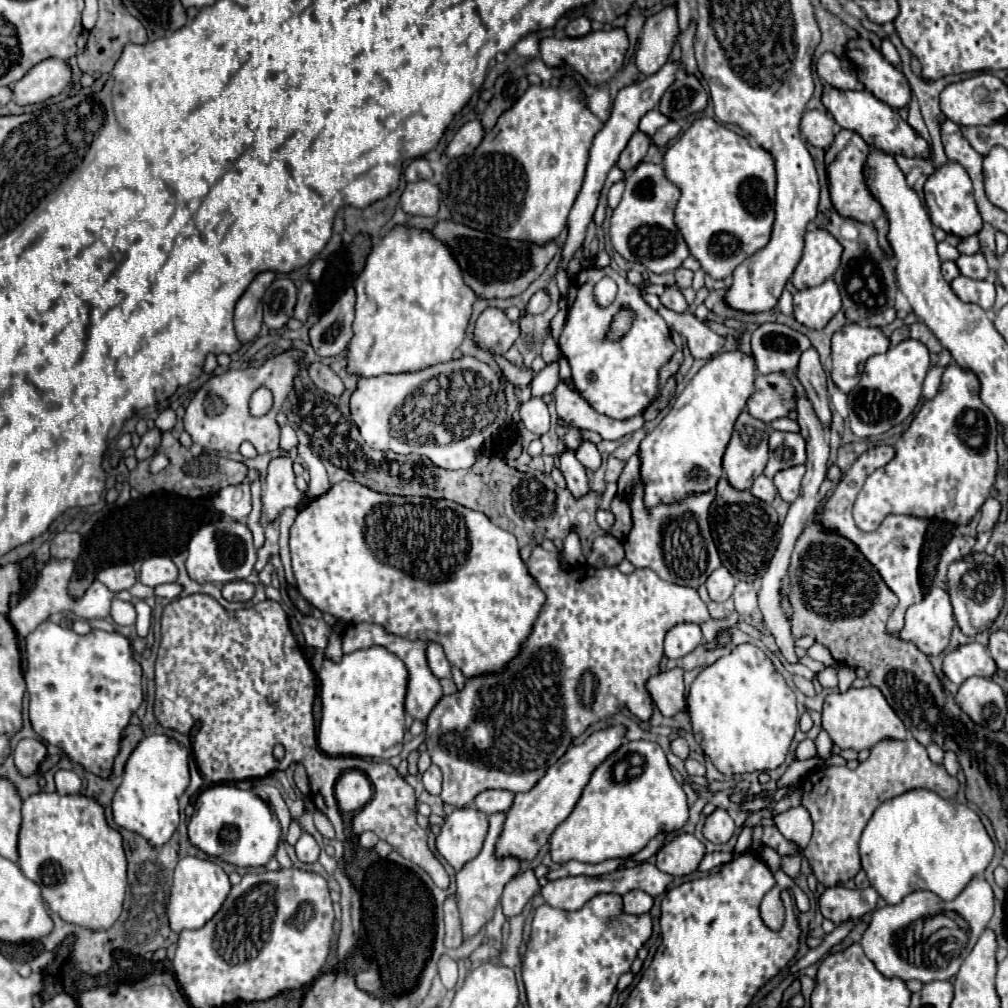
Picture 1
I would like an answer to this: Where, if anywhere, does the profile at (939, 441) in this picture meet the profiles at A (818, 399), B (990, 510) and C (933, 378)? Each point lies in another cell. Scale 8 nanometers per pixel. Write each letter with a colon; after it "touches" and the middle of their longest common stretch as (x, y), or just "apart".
A: apart
B: touches (984, 502)
C: touches (938, 385)

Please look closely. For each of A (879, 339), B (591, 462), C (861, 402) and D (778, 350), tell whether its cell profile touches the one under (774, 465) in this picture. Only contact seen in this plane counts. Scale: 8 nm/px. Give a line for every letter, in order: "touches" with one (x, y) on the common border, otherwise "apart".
A: apart
B: apart
C: apart
D: apart

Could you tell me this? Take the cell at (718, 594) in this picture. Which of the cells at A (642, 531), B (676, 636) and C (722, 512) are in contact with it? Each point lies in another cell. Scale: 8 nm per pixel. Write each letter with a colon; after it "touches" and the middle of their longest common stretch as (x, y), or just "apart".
A: touches (712, 572)
B: apart
C: touches (730, 572)

